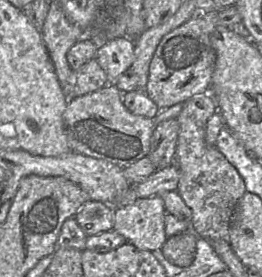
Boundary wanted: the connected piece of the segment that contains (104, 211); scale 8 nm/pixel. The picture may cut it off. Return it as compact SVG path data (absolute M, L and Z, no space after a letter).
M87 201L74 215L79 227L87 237L110 231L114 226L115 209L103 202Z

